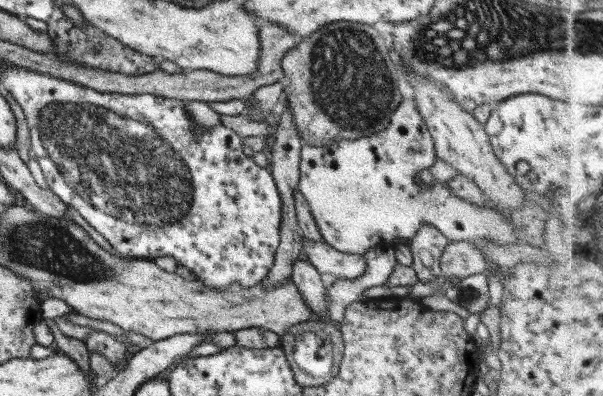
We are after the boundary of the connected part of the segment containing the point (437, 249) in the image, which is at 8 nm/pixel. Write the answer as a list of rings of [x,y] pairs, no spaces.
[[[423,223],[411,239],[412,267],[420,282],[438,279],[441,269],[439,258],[449,244],[448,238],[436,227]]]

